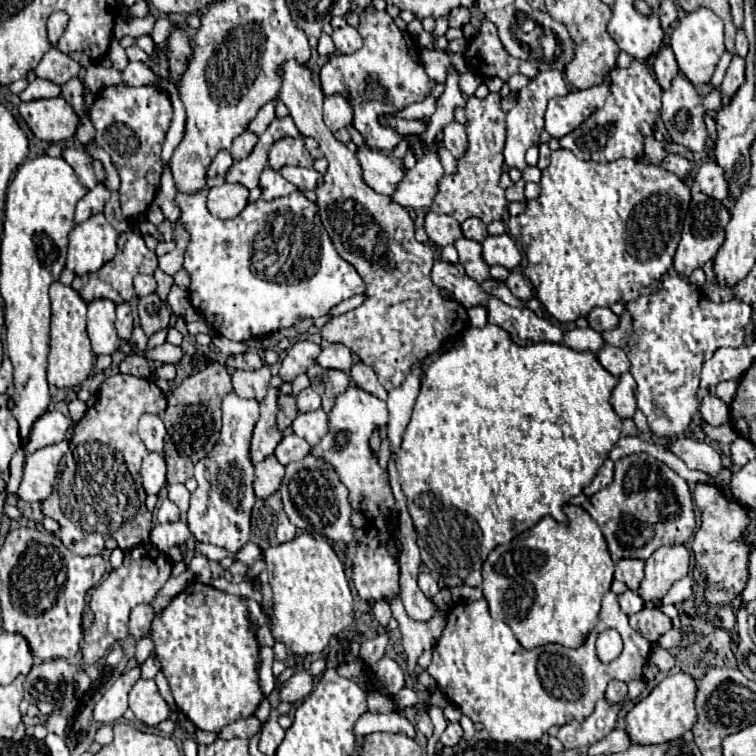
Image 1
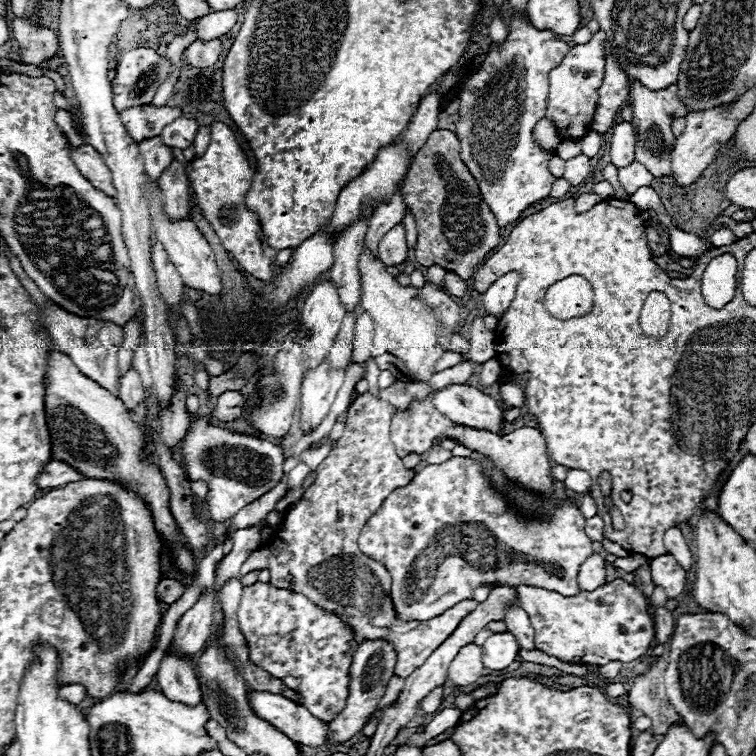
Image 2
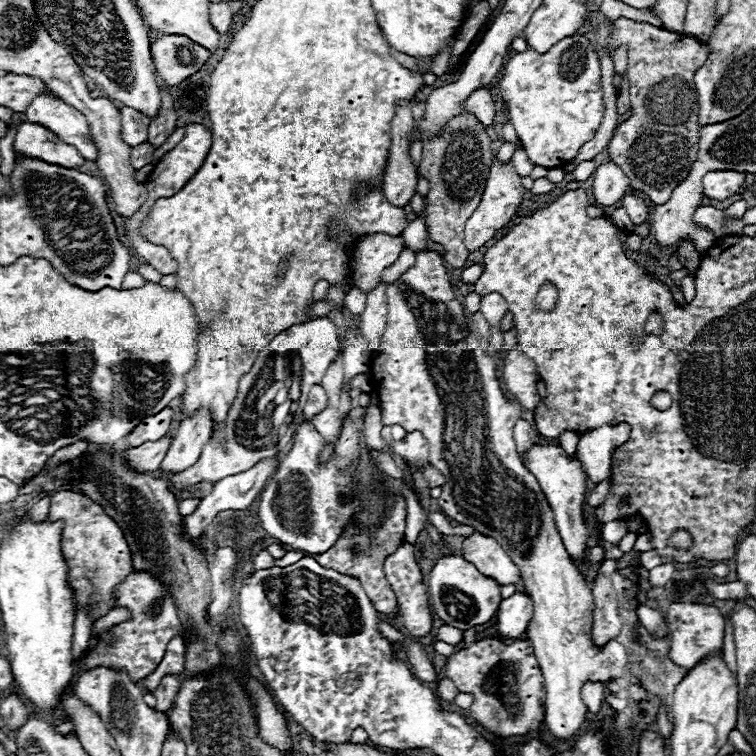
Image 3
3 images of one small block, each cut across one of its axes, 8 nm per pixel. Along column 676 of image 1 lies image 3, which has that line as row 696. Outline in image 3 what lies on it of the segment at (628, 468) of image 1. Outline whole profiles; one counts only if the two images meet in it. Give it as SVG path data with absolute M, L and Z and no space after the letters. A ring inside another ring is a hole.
M470 628L464 636L464 648L448 658L446 676L456 684L460 692L470 692L474 696L474 704L468 708L470 714L484 728L502 738L526 736L534 732L544 720L542 672L534 658L530 640L476 640L476 630Z

